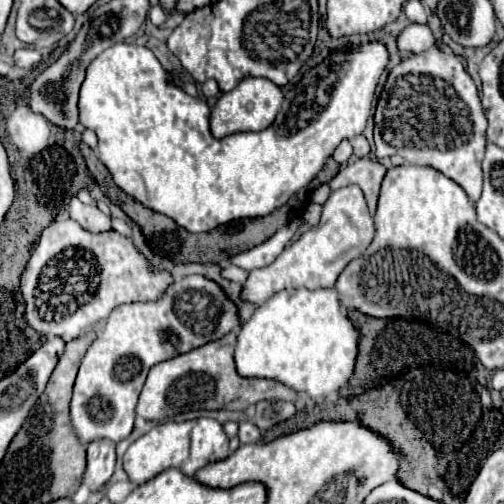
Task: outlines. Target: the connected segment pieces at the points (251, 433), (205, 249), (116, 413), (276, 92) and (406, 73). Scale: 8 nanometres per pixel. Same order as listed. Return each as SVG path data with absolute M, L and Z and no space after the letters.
M241 422L239 424L239 440L243 444L251 444L251 442L257 442L261 438L261 432L259 428L253 424L253 422Z
M81 142L79 148L81 148L81 154L85 156L85 162L87 162L89 172L93 174L95 182L101 186L103 194L105 194L113 204L117 204L129 218L133 218L133 220L141 226L141 230L143 230L143 234L145 234L149 246L151 246L157 254L161 254L161 256L165 256L165 258L171 258L171 260L175 260L175 262L213 262L213 264L217 264L217 262L221 262L225 256L229 256L229 254L233 256L233 254L237 254L237 252L243 250L243 238L239 238L237 234L235 234L235 238L231 236L229 242L225 240L225 232L221 232L221 230L213 230L213 232L207 232L207 234L191 234L191 232L187 232L185 228L177 226L169 216L163 216L163 214L159 214L159 212L153 212L153 210L145 208L141 202L137 202L135 198L131 198L129 194L125 194L119 186L115 186L115 182L111 180L111 174L107 172L107 168L99 162L99 158L91 152L91 148L89 148L85 142Z
M199 274L183 278L183 284L175 282L173 286L167 288L163 298L157 302L137 302L137 304L117 306L109 314L103 332L89 346L75 380L73 400L71 400L71 424L81 444L89 444L99 438L107 438L113 442L127 438L133 430L135 404L145 384L149 368L163 360L169 360L183 352L199 348L211 340L219 340L227 332L231 332L235 326L239 326L235 304L225 296L225 292L213 280L207 280L205 276L199 276Z
M245 78L239 82L239 86L227 94L221 94L213 112L211 112L211 134L215 138L225 138L235 132L259 132L273 124L277 112L283 104L283 92L273 82L267 82L267 78Z
M435 44L425 52L419 52L401 60L389 72L385 88L377 102L377 110L375 110L375 128L373 128L375 154L377 158L399 154L405 158L407 164L431 166L443 172L447 178L455 180L467 192L467 196L473 202L477 202L481 194L481 186L483 186L481 160L483 160L483 150L487 142L485 130L487 130L487 118L483 114L473 78L463 68L463 62L459 56L445 54Z

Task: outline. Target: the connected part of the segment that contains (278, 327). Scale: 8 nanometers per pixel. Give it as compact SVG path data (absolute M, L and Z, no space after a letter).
M293 288L273 294L241 326L235 344L235 366L243 378L269 378L303 392L325 398L337 392L353 374L359 334L339 310L339 294L333 288Z

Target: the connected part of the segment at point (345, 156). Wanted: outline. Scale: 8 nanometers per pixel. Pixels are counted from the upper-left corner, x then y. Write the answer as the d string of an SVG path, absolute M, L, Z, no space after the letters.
M343 140L343 142L337 146L337 150L333 152L333 158L335 158L339 164L345 164L345 162L351 158L351 154L353 154L351 142L349 142L349 140Z

